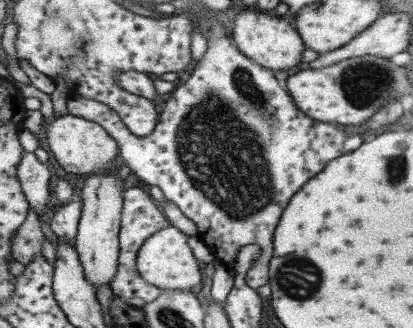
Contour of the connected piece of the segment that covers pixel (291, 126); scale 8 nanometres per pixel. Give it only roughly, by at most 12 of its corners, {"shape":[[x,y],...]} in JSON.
{"shape":[[215,16],[151,135],[69,92],[233,268],[347,133],[303,112]]}

